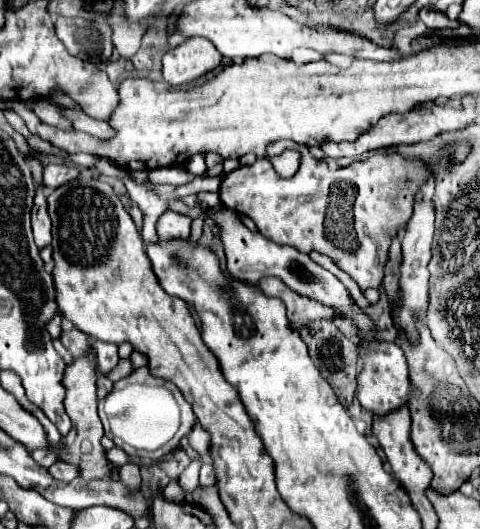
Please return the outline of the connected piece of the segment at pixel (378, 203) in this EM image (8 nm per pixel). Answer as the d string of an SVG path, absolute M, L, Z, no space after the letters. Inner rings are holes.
M378 152L362 162L352 162L350 166L332 170L324 160L300 160L300 168L292 178L282 178L276 174L268 158L258 158L250 166L240 166L238 170L226 174L220 185L220 201L227 209L238 214L248 214L258 232L274 242L286 242L298 252L320 252L334 260L350 278L362 288L380 288L386 266L386 250L390 250L390 238L396 238L400 228L406 228L410 214L414 214L416 194L428 178L436 172L422 158L406 158L400 152Z

